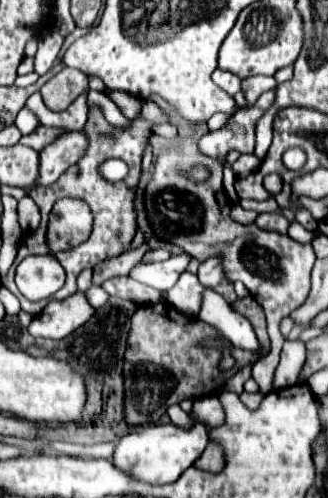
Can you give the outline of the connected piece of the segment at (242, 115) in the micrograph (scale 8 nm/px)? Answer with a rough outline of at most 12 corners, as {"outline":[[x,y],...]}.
{"outline":[[275,88],[255,106],[239,108],[199,150],[223,166],[231,150],[251,154],[255,124],[275,102]]}

